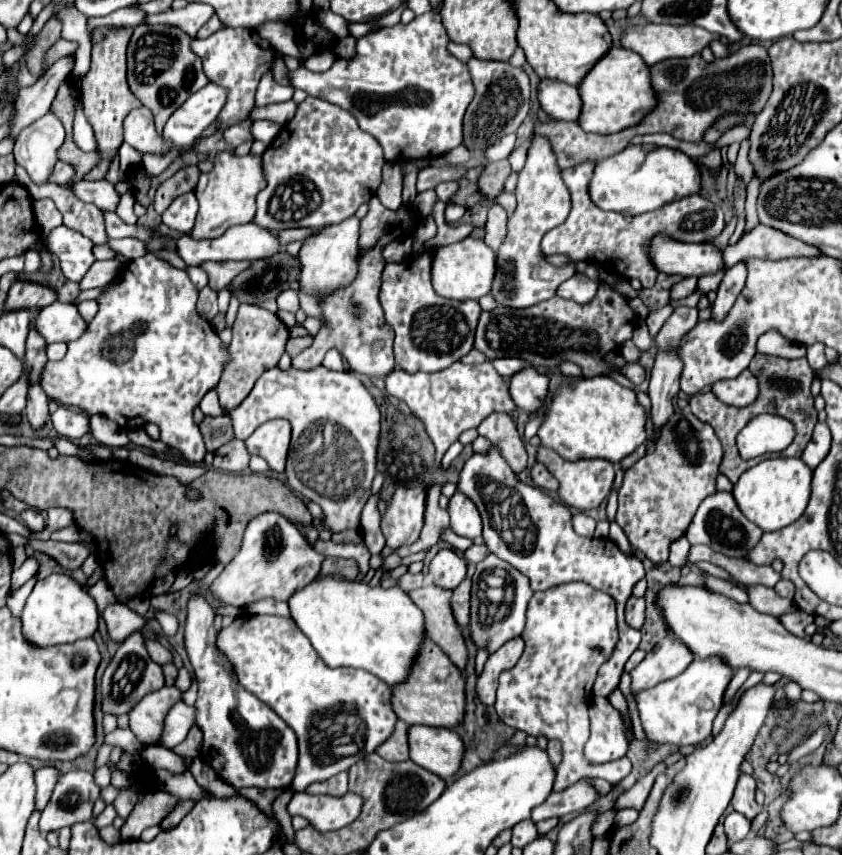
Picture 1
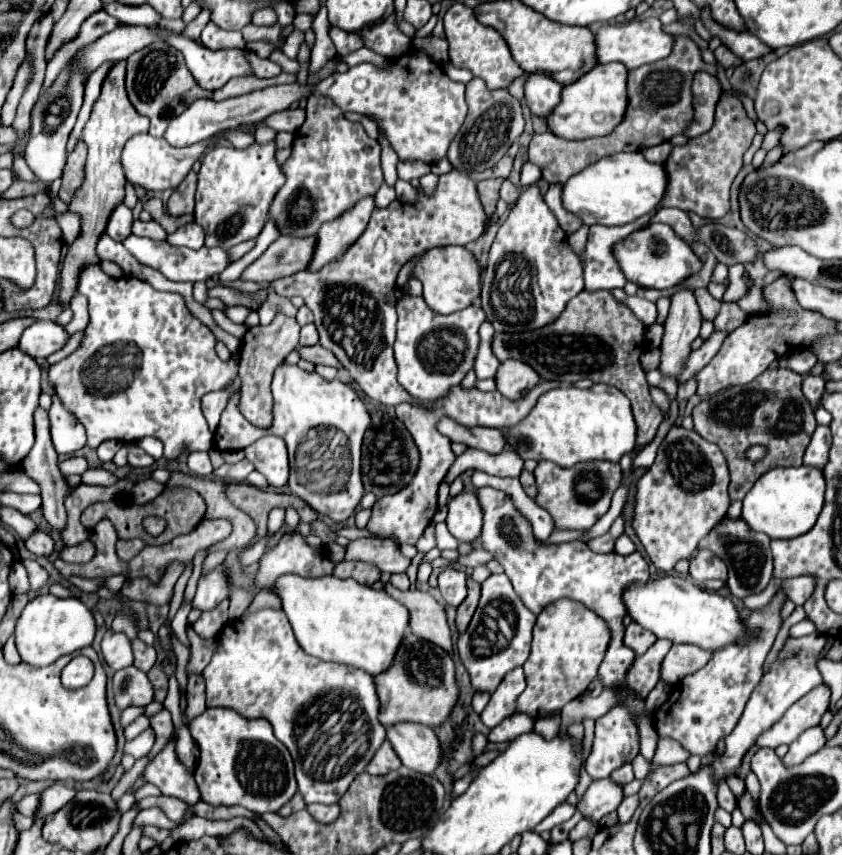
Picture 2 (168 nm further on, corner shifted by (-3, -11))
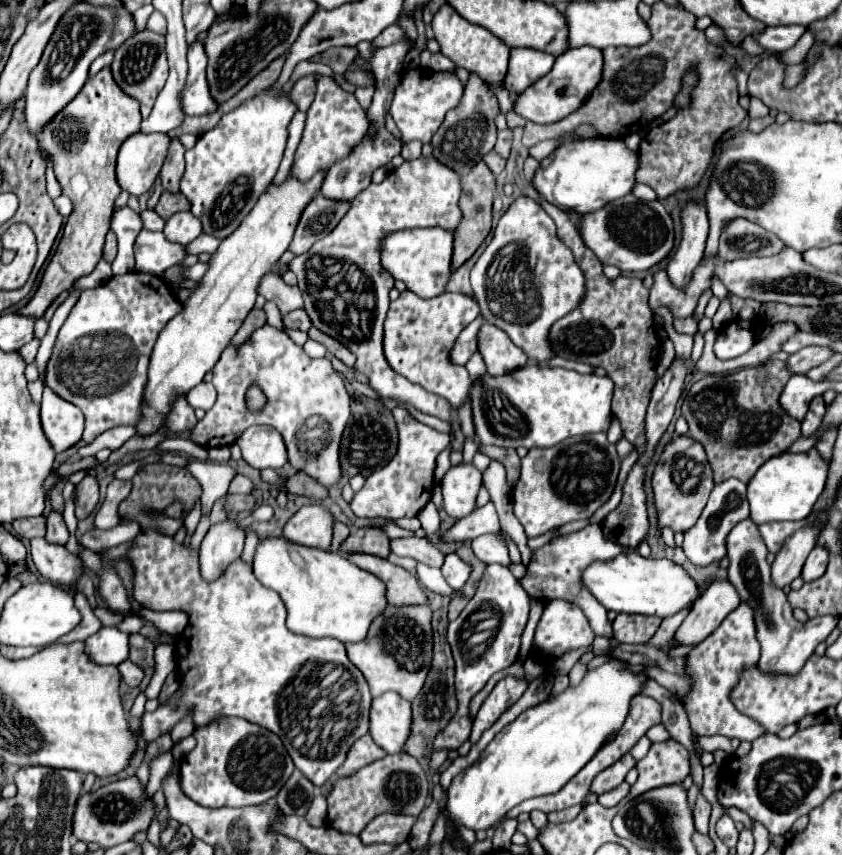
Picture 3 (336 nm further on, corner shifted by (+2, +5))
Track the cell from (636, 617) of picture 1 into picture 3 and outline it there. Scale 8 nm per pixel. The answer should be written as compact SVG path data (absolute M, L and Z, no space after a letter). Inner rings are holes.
M617 614L613 620L613 638L625 644L647 644L663 618L643 614Z

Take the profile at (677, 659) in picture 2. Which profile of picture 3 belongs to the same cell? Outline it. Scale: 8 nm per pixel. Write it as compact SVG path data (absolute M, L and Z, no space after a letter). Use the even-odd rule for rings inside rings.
M715 580L703 594L701 600L697 600L693 612L685 618L685 622L675 632L675 640L683 646L687 644L699 644L709 636L723 618L733 612L739 606L739 594L729 580Z

